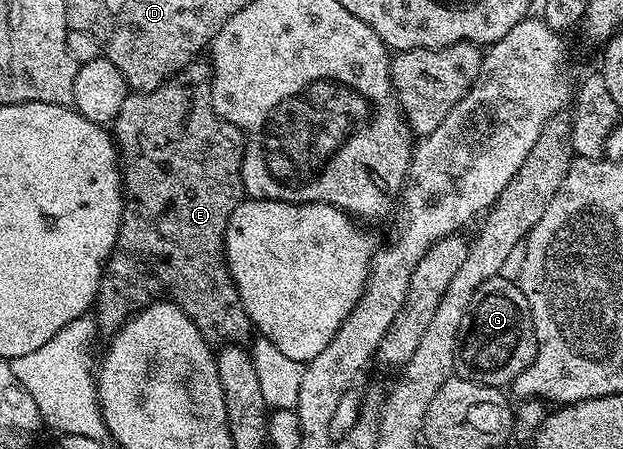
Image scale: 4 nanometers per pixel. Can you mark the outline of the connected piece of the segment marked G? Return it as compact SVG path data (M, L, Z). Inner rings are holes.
M500 276L486 279L486 283L474 291L474 299L458 331L455 376L483 385L508 387L535 358L536 332L526 295L522 295L516 281Z

